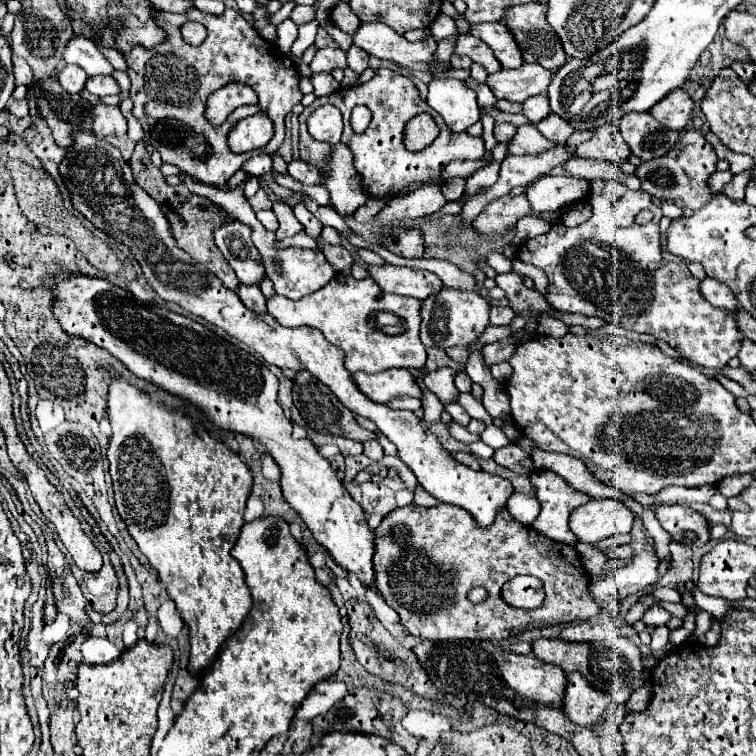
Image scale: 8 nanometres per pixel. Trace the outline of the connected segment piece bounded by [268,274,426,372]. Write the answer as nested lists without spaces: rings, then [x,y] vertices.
[[[336,274],[324,288],[296,302],[278,294],[268,300],[268,314],[272,314],[280,324],[318,328],[328,342],[342,348],[348,372],[422,368],[426,364],[426,350],[418,336],[418,310],[420,300],[382,292],[374,280],[354,280],[350,274]]]

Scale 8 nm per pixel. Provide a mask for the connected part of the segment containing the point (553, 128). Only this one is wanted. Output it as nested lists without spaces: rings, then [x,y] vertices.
[[[548,114],[544,120],[540,120],[536,124],[536,128],[544,138],[548,138],[548,140],[552,140],[556,144],[566,144],[568,136],[574,132],[572,126],[566,120],[562,120],[560,116],[556,116],[556,114]]]

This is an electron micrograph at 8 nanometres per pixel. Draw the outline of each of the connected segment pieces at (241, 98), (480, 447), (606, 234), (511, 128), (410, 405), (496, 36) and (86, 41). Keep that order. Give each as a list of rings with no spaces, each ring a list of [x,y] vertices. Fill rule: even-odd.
[[[232,82],[224,86],[224,88],[220,88],[208,98],[206,116],[214,126],[218,126],[218,124],[222,124],[226,120],[226,116],[234,108],[238,108],[242,104],[258,104],[258,96],[250,86]]]
[[[480,440],[472,442],[468,448],[476,458],[492,458],[492,454],[494,454],[494,450],[490,446],[486,446],[484,442],[480,442]]]
[[[594,180],[590,184],[588,200],[594,208],[594,214],[588,222],[568,228],[564,224],[554,224],[550,232],[530,238],[522,242],[518,248],[518,258],[522,262],[534,264],[536,268],[544,270],[548,276],[548,292],[544,294],[550,306],[558,312],[578,312],[584,316],[596,316],[606,322],[614,322],[622,328],[646,332],[652,334],[658,340],[668,342],[674,350],[678,350],[684,358],[692,360],[694,364],[700,364],[704,368],[724,368],[732,356],[738,354],[742,336],[738,336],[738,324],[736,320],[714,306],[710,306],[704,296],[700,296],[700,280],[696,280],[684,262],[664,262],[662,250],[660,250],[660,218],[662,212],[654,204],[652,196],[648,196],[644,190],[628,190],[624,184],[616,180]],[[648,208],[654,218],[648,224],[638,224],[634,218],[638,210]],[[554,272],[562,272],[566,280],[574,278],[572,286],[574,292],[560,290],[554,284]]]
[[[496,124],[496,126],[494,126],[494,138],[496,138],[498,142],[508,142],[508,140],[512,140],[512,138],[516,136],[516,132],[518,132],[518,128],[516,128],[514,124]]]
[[[398,396],[394,400],[388,402],[392,410],[410,410],[410,412],[416,412],[422,408],[422,402],[418,398],[412,398],[412,396]]]
[[[494,22],[494,24],[470,24],[470,34],[484,40],[496,60],[502,64],[502,68],[520,68],[522,64],[522,54],[520,48],[516,46],[510,30],[502,24],[502,22]]]
[[[72,36],[72,40],[68,40],[68,44],[64,48],[62,60],[64,60],[64,64],[80,66],[88,76],[112,74],[112,70],[114,70],[108,64],[108,60],[96,50],[92,40],[86,36]]]

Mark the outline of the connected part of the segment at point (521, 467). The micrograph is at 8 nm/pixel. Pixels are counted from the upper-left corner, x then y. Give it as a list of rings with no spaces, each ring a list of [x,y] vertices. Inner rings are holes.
[[[508,444],[500,450],[496,450],[494,454],[494,460],[500,464],[500,466],[506,466],[508,470],[512,472],[518,472],[518,474],[526,474],[528,470],[532,470],[532,460],[526,452],[522,452],[516,444]]]

